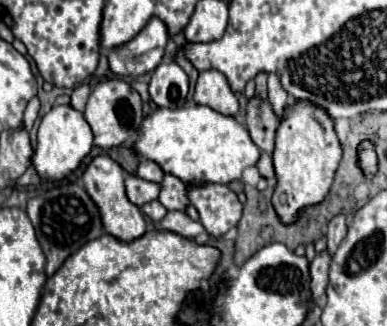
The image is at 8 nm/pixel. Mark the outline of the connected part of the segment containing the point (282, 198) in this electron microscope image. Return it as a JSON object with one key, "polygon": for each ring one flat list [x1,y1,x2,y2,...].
{"polygon":[[312,101,288,103,276,131,274,169,278,185,272,197,274,209,284,223,296,221,296,213,304,209,304,205,320,203,328,195,340,159,342,159,342,145,336,135,332,117]]}

